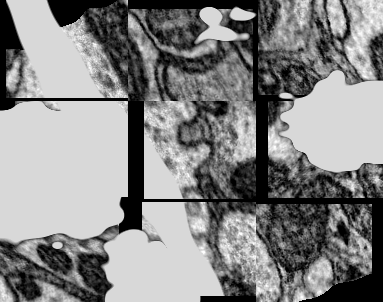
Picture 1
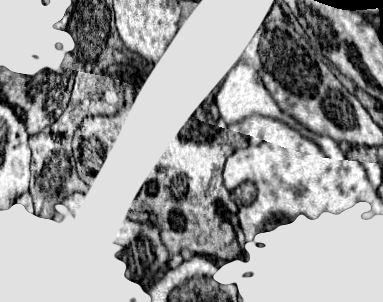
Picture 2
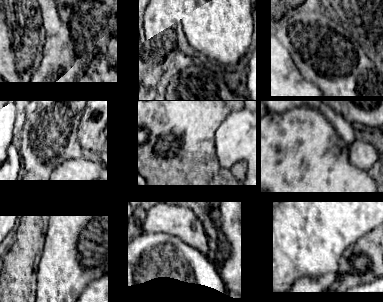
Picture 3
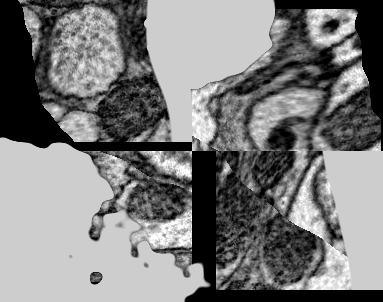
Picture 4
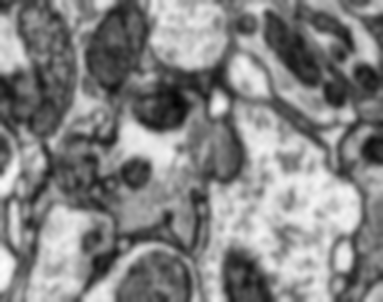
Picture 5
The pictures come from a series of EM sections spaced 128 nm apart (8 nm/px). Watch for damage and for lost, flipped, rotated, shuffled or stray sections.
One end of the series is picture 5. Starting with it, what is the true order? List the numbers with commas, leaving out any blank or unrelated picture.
5, 1, 2, 3, 4

